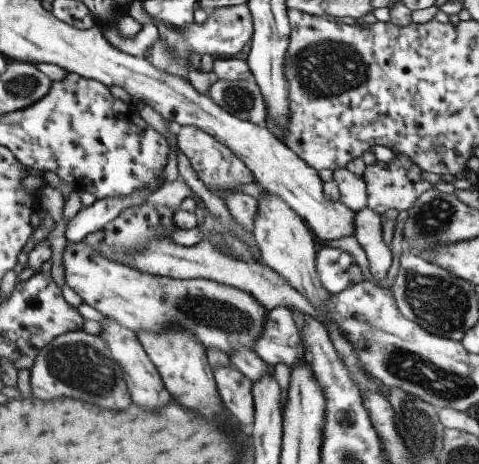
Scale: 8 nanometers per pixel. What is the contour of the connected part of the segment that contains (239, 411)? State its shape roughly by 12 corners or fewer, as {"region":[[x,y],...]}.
{"region":[[231,364],[212,373],[225,407],[243,425],[255,419],[251,381]]}

